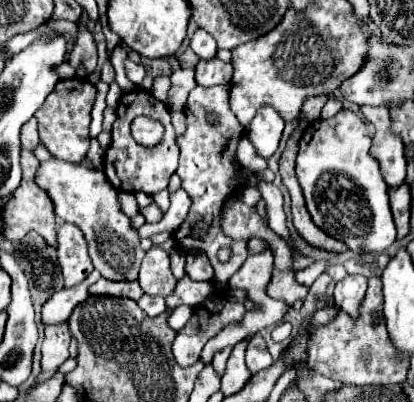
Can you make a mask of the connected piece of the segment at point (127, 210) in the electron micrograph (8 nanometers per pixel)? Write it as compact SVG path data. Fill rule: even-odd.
M119 192L119 200L121 200L121 210L123 213L127 215L129 218L134 217L139 213L139 206L137 206L137 200L135 200L135 196L133 194L123 194L123 192Z

